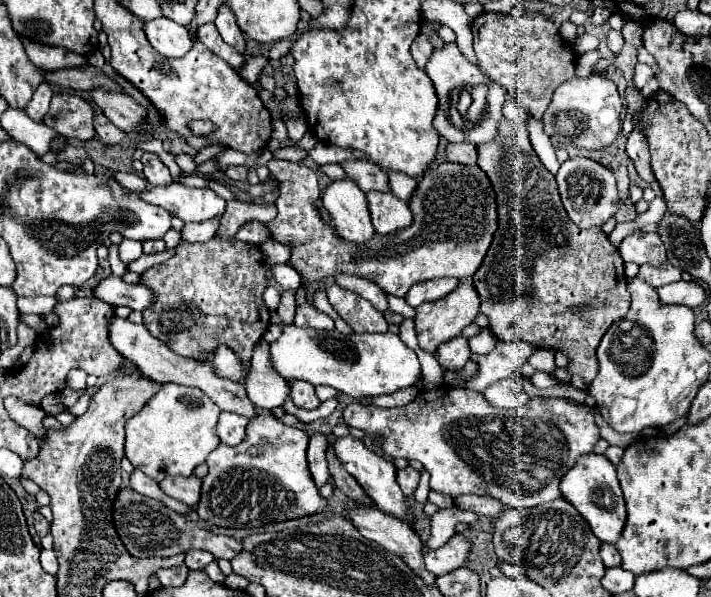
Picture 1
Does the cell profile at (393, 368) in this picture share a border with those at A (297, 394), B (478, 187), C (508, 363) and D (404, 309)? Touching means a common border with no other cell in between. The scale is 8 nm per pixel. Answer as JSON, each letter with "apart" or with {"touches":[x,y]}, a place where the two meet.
{"A":{"touches":[304,381]},"B":{"touches":[314,327]},"C":"apart","D":"apart"}

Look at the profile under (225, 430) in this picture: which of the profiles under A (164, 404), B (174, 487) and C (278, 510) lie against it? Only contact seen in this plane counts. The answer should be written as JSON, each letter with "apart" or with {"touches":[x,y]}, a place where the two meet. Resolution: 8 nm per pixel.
{"A":{"touches":[216,427]},"B":"apart","C":{"touches":[242,438]}}

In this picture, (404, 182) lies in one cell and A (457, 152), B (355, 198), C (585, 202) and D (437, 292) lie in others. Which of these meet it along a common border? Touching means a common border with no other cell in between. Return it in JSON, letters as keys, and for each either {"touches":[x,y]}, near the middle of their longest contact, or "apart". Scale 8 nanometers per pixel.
{"A":"apart","B":"apart","C":"apart","D":"apart"}

